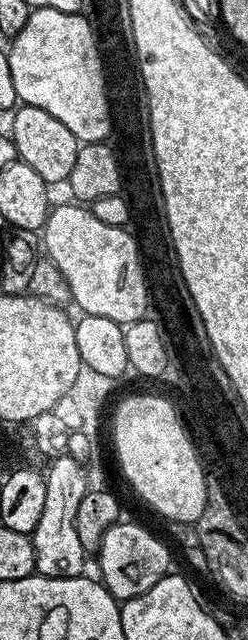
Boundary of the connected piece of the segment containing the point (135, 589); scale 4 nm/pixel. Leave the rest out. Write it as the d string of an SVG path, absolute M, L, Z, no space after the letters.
M115 523L102 537L98 548L100 555L99 582L117 601L133 599L144 595L151 587L158 585L162 576L169 574L172 555L168 547L152 531L147 531L140 523Z

